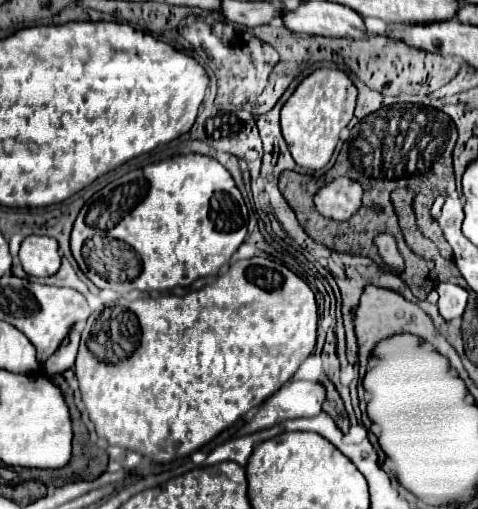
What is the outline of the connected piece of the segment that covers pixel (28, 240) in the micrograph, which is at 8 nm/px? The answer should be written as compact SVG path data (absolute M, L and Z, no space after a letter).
M26 236L20 246L22 268L30 276L52 276L60 270L58 242L48 236Z

